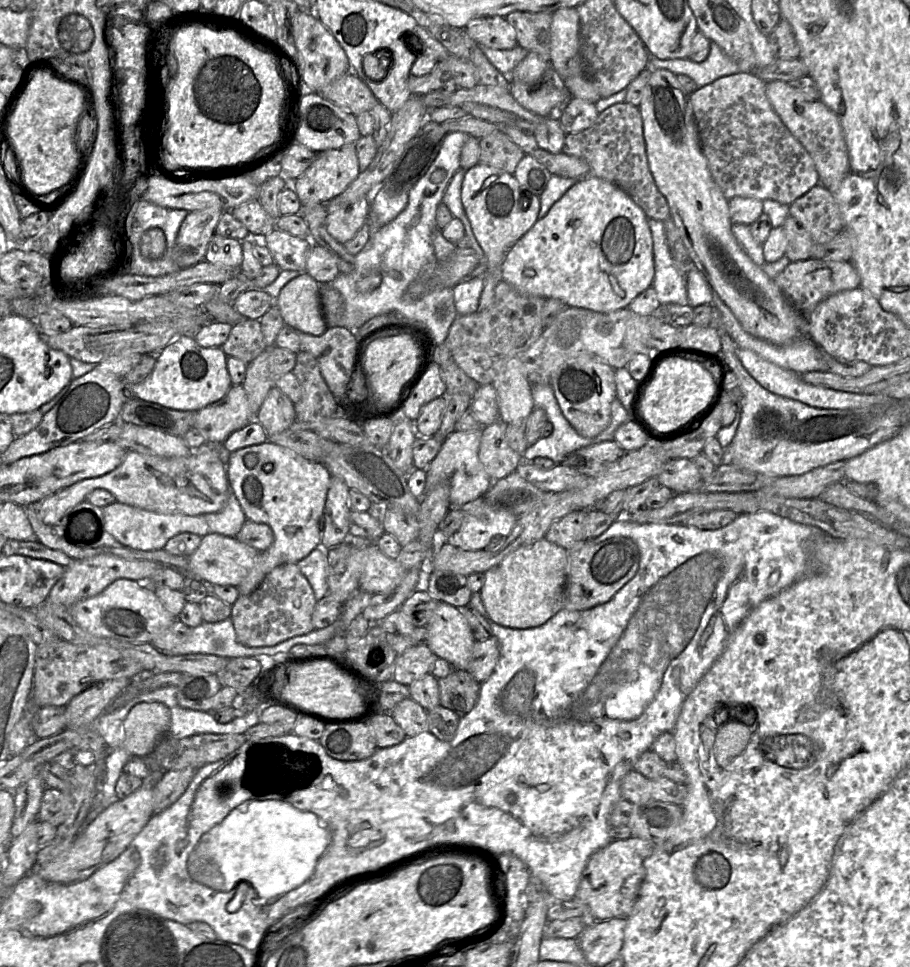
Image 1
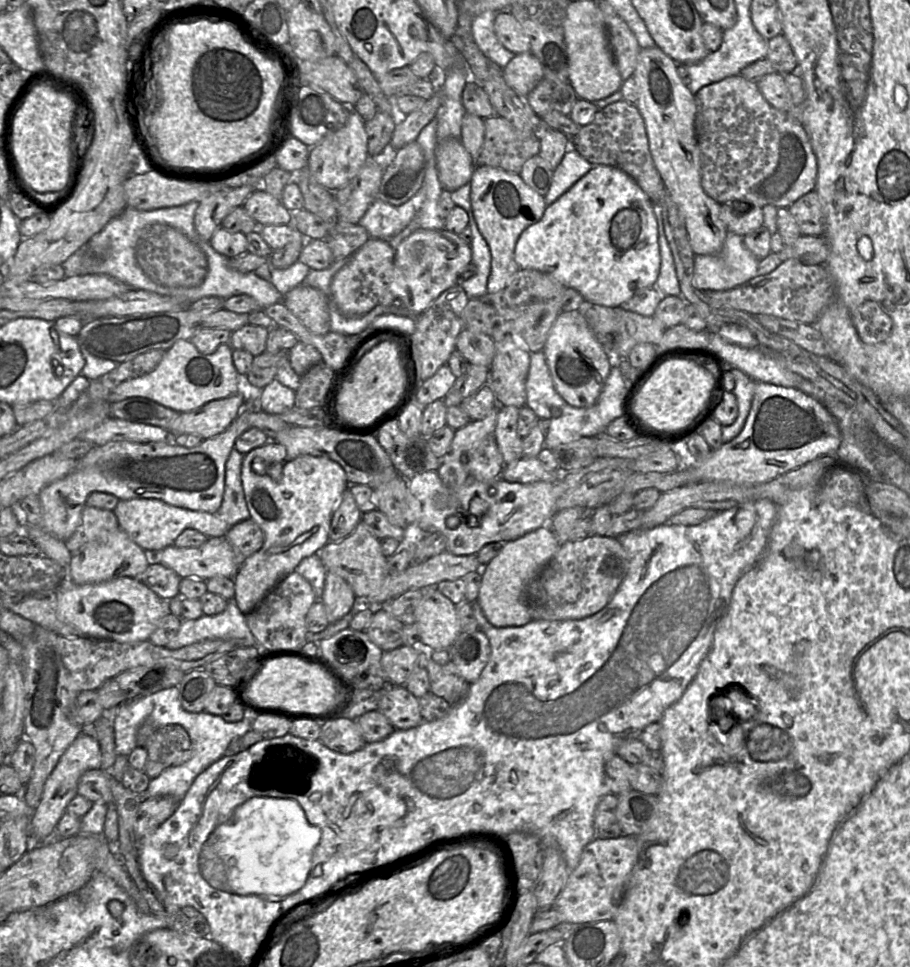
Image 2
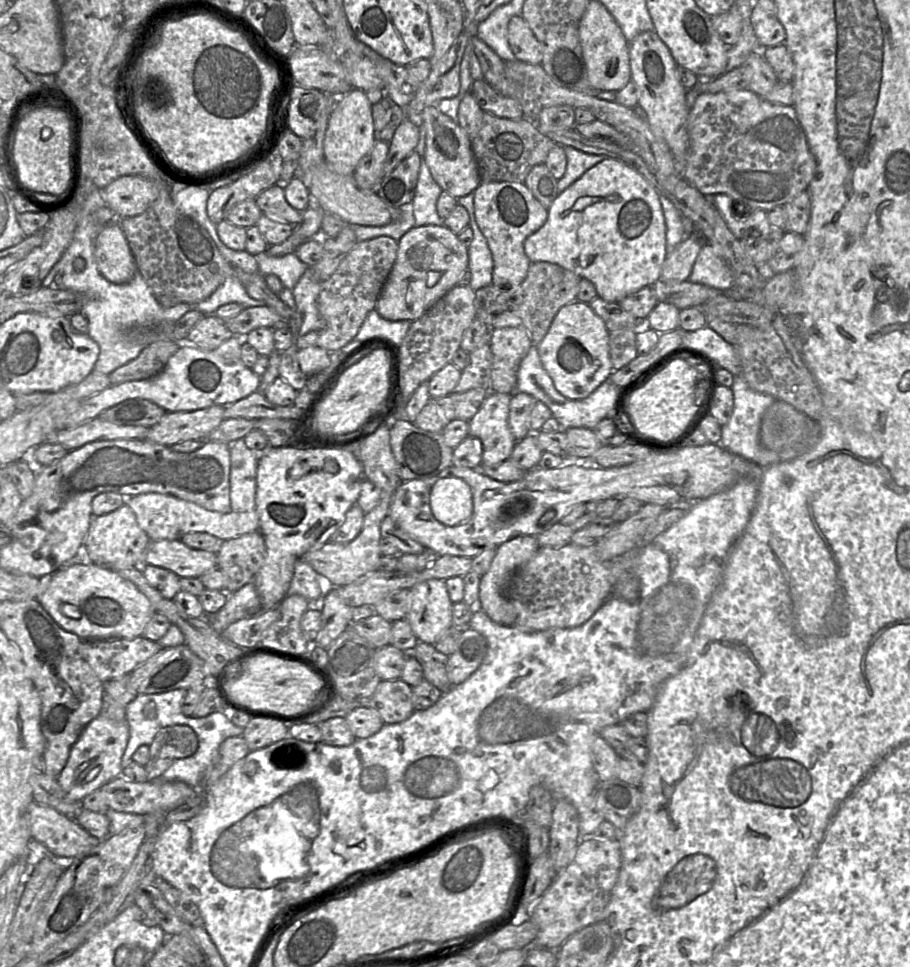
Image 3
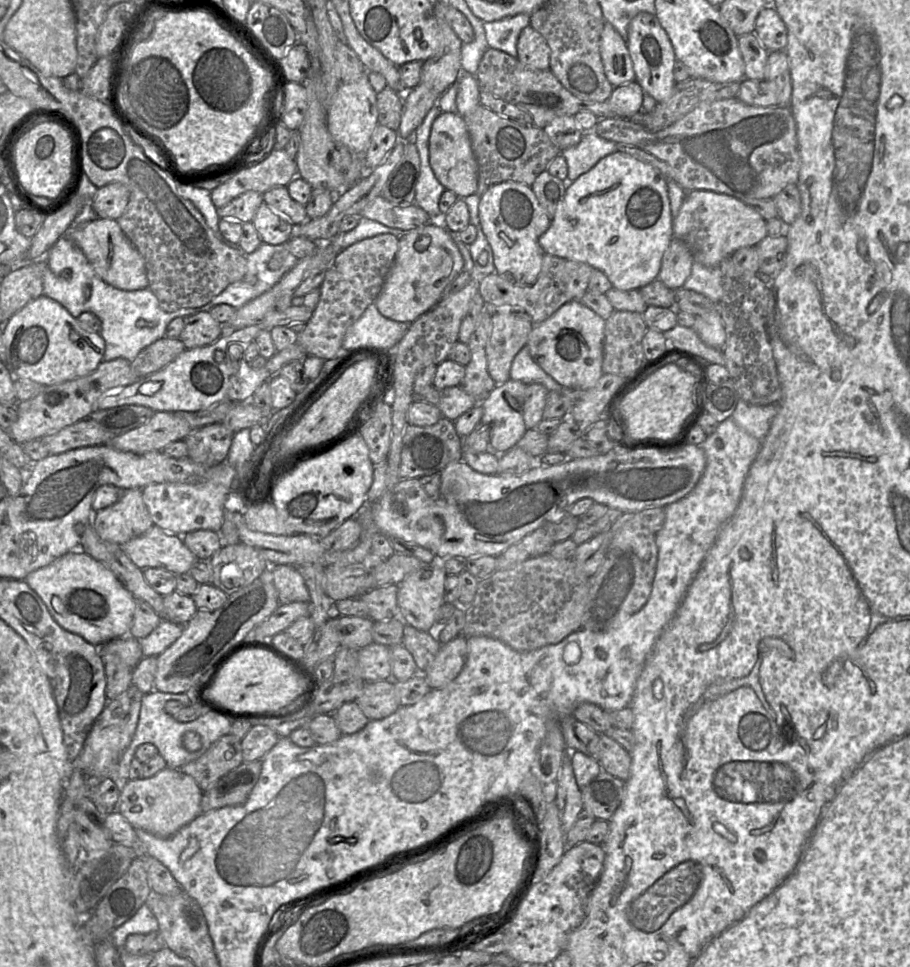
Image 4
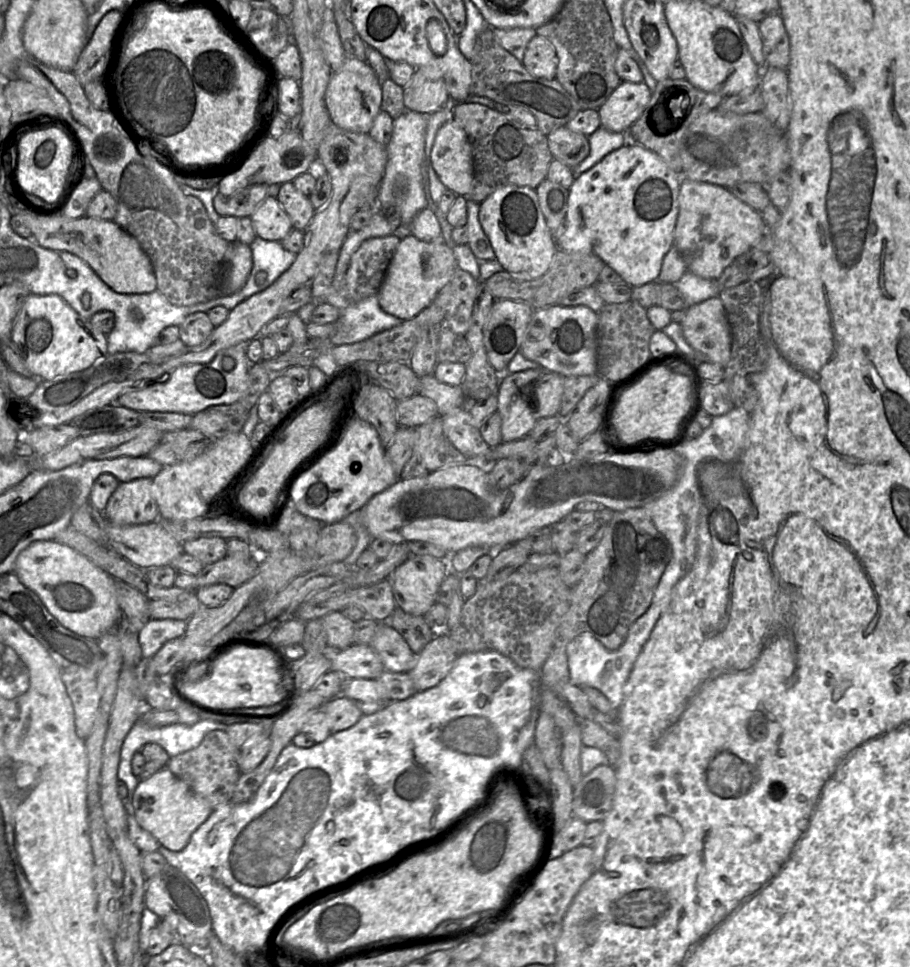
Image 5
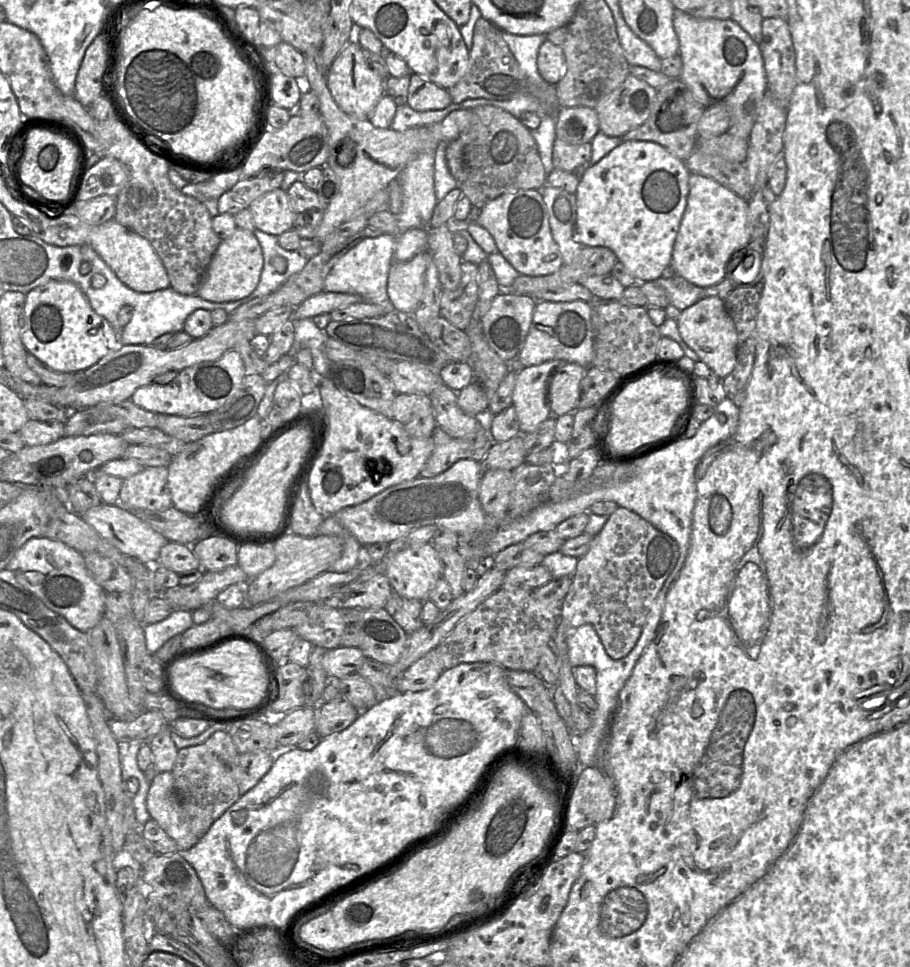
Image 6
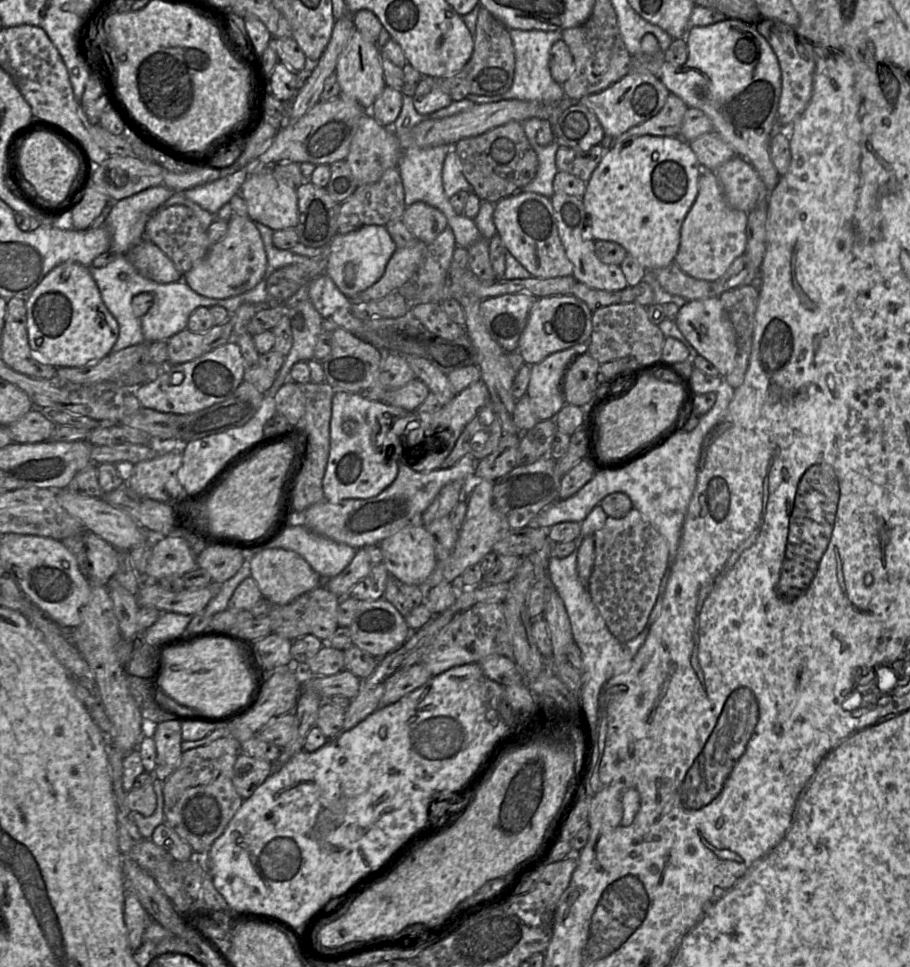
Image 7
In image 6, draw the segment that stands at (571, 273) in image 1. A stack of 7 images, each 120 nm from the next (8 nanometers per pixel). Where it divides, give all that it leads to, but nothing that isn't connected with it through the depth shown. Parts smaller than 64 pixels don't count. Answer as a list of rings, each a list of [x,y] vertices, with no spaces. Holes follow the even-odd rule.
[[[623,141],[591,165],[579,178],[574,240],[582,246],[610,249],[639,282],[651,282],[669,273],[672,250],[687,205],[690,172],[685,162],[650,141]]]

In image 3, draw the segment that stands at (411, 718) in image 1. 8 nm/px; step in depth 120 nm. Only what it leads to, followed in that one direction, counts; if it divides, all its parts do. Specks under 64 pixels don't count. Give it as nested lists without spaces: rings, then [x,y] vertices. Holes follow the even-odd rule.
[[[401,679],[382,680],[367,704],[380,714],[384,724],[402,722],[414,712],[412,688]]]

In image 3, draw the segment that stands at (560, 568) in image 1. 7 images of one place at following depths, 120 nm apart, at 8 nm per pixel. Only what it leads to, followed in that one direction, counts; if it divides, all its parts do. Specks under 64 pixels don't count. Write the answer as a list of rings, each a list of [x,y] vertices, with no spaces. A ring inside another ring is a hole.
[[[517,536],[496,549],[496,555],[489,570],[481,577],[479,588],[479,604],[481,609],[493,622],[502,626],[513,626],[517,619],[517,611],[505,595],[505,589],[515,572],[540,550],[536,536]]]

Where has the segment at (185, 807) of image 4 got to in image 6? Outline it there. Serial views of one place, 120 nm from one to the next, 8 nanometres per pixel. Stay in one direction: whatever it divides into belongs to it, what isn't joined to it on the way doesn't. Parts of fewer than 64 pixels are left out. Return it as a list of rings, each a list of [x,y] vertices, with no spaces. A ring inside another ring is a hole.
[[[160,772],[150,783],[146,799],[147,810],[151,819],[176,842],[179,851],[185,851],[193,847],[200,839],[190,832],[187,822],[184,821],[184,808],[176,794],[172,772]]]

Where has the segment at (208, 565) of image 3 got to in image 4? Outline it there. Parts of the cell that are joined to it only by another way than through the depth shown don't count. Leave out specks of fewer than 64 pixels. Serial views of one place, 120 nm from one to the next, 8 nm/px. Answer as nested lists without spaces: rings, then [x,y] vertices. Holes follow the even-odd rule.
[[[156,525],[120,546],[140,569],[164,568],[179,575],[188,573],[198,560],[185,546],[182,536],[166,532]]]

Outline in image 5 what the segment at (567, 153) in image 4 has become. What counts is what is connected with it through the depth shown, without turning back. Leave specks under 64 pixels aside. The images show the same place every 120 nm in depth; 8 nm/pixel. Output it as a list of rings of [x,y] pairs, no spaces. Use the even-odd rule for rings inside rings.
[[[603,127],[598,128],[588,136],[588,140],[590,146],[589,155],[580,164],[571,168],[575,178],[589,170],[612,151],[628,143],[626,133],[612,132]]]

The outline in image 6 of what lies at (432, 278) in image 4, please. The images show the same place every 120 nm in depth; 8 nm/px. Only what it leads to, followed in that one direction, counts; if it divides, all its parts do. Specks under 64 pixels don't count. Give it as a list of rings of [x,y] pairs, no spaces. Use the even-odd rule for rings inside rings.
[[[429,251],[406,262],[393,261],[387,279],[387,295],[396,310],[414,314],[423,294]]]

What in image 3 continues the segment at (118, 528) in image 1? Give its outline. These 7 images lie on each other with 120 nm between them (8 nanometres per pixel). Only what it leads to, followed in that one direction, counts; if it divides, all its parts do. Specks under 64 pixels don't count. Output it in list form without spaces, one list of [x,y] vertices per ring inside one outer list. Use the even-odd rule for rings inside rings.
[[[156,492],[127,498],[126,504],[132,509],[139,527],[151,541],[180,540],[182,536],[191,532],[206,532],[219,540],[228,540],[259,530],[259,518],[255,509],[245,512],[220,513],[170,494]]]

